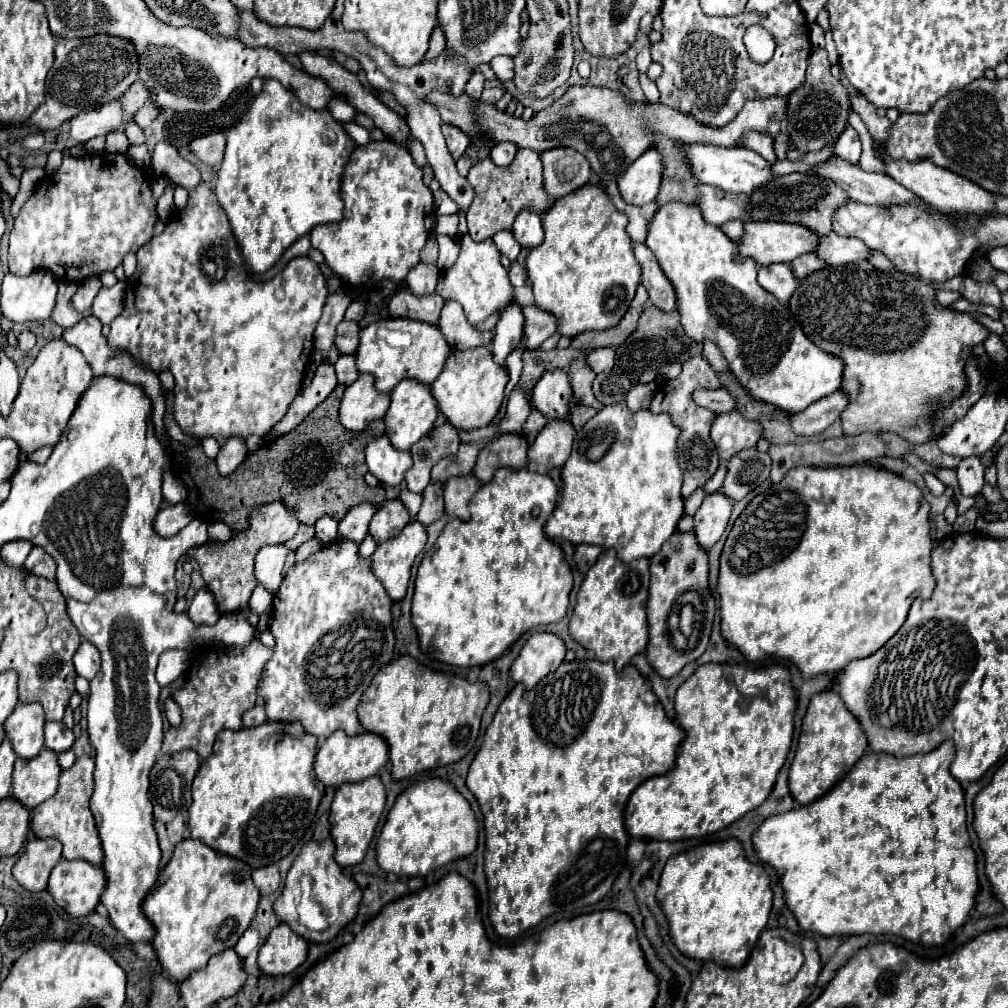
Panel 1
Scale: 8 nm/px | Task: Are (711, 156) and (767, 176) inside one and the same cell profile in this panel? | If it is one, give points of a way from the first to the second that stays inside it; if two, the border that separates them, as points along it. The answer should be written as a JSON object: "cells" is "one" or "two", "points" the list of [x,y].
{"cells":"one","points":[[739,166]]}

